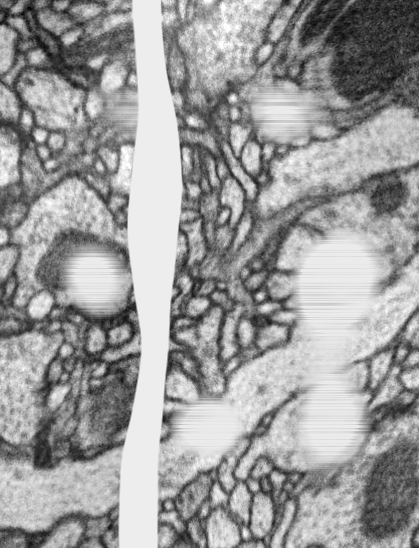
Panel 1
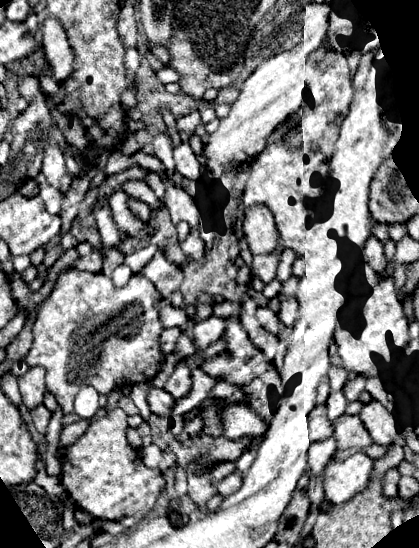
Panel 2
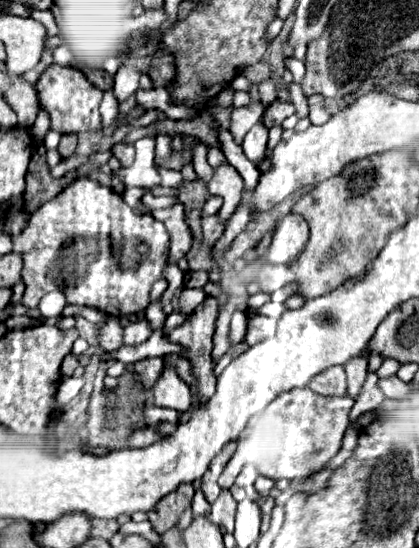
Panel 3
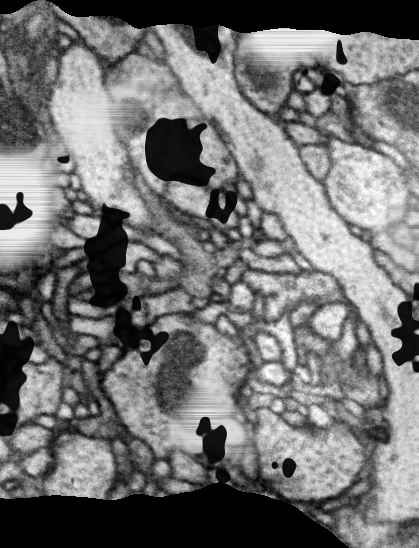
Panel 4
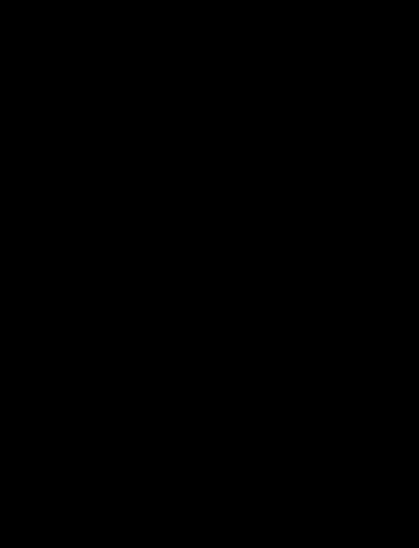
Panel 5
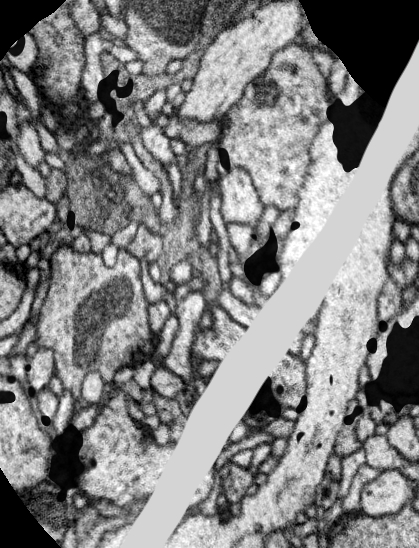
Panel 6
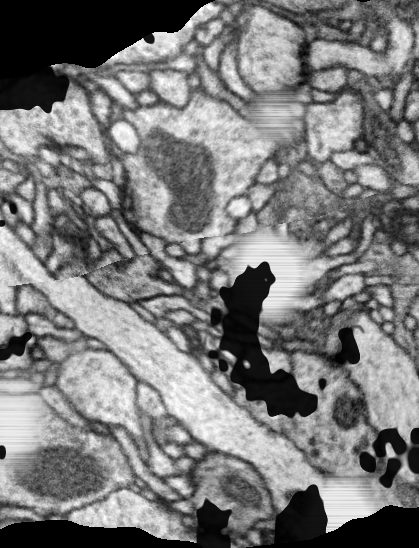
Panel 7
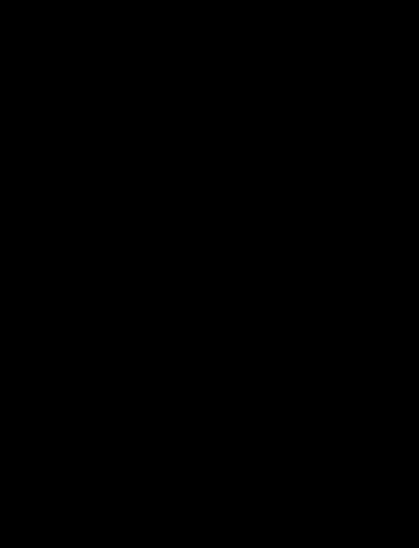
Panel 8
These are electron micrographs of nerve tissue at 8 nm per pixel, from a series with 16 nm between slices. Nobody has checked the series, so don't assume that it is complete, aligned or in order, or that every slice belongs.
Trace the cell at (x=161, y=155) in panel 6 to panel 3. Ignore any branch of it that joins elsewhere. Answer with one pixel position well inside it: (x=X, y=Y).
(x=255, y=145)

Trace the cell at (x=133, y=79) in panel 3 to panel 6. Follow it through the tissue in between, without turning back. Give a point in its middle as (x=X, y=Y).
(x=29, y=146)

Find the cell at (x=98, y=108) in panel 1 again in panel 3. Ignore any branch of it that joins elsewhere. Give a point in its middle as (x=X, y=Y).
(x=109, y=107)

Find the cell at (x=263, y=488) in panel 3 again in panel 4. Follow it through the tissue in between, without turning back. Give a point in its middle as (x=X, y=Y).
(x=414, y=218)

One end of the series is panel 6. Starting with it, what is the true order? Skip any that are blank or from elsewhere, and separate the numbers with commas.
6, 7, 2, 4, 1, 3

